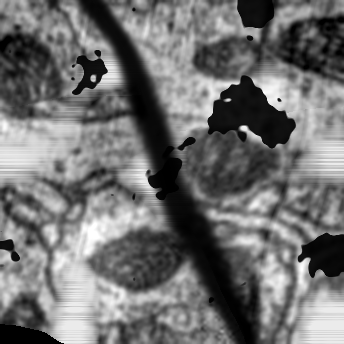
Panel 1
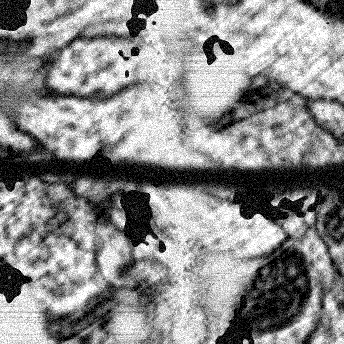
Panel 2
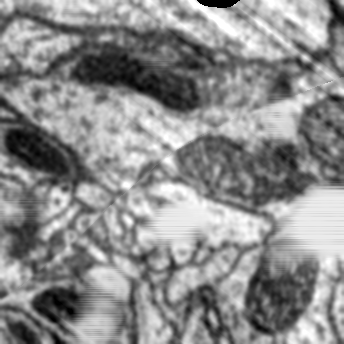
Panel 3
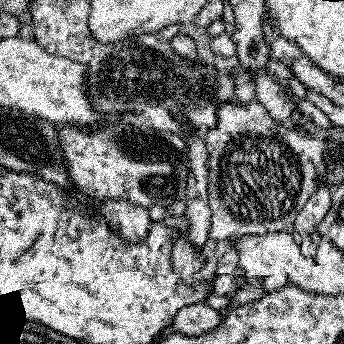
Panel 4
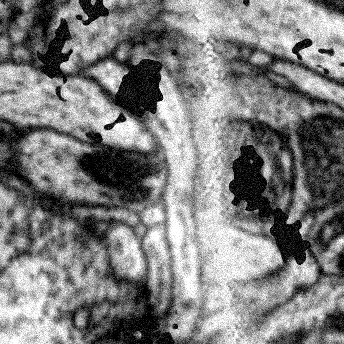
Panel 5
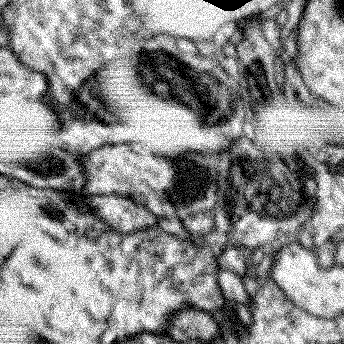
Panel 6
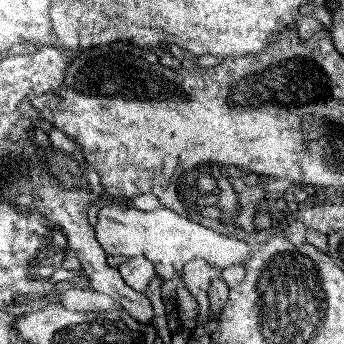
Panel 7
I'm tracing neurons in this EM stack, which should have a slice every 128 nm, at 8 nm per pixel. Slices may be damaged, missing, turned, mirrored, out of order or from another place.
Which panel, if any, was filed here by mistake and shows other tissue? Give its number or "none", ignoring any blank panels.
none

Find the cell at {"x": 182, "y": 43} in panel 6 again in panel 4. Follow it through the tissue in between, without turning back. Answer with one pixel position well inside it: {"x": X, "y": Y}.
{"x": 183, "y": 46}

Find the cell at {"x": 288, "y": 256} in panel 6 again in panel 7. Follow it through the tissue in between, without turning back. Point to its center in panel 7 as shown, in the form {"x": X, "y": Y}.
{"x": 168, "y": 240}

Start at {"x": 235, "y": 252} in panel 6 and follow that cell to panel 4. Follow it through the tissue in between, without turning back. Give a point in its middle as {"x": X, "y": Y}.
{"x": 189, "y": 263}

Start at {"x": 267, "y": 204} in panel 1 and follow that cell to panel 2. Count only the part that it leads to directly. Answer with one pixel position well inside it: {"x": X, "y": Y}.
{"x": 295, "y": 226}

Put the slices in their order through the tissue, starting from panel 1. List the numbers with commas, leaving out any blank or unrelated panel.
1, 7, 3, 2, 5, 4, 6

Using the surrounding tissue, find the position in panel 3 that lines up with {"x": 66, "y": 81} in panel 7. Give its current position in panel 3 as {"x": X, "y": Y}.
{"x": 45, "y": 68}

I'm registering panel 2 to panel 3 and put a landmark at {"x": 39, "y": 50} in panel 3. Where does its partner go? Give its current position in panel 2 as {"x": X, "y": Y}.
{"x": 94, "y": 77}

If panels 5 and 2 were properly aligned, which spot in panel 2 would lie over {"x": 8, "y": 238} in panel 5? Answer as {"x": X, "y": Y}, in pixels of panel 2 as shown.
{"x": 21, "y": 216}

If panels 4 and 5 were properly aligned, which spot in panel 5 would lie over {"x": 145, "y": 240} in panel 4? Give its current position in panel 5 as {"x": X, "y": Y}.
{"x": 126, "y": 255}

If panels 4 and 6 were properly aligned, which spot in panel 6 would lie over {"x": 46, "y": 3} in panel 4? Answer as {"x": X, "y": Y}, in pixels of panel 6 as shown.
{"x": 38, "y": 12}

